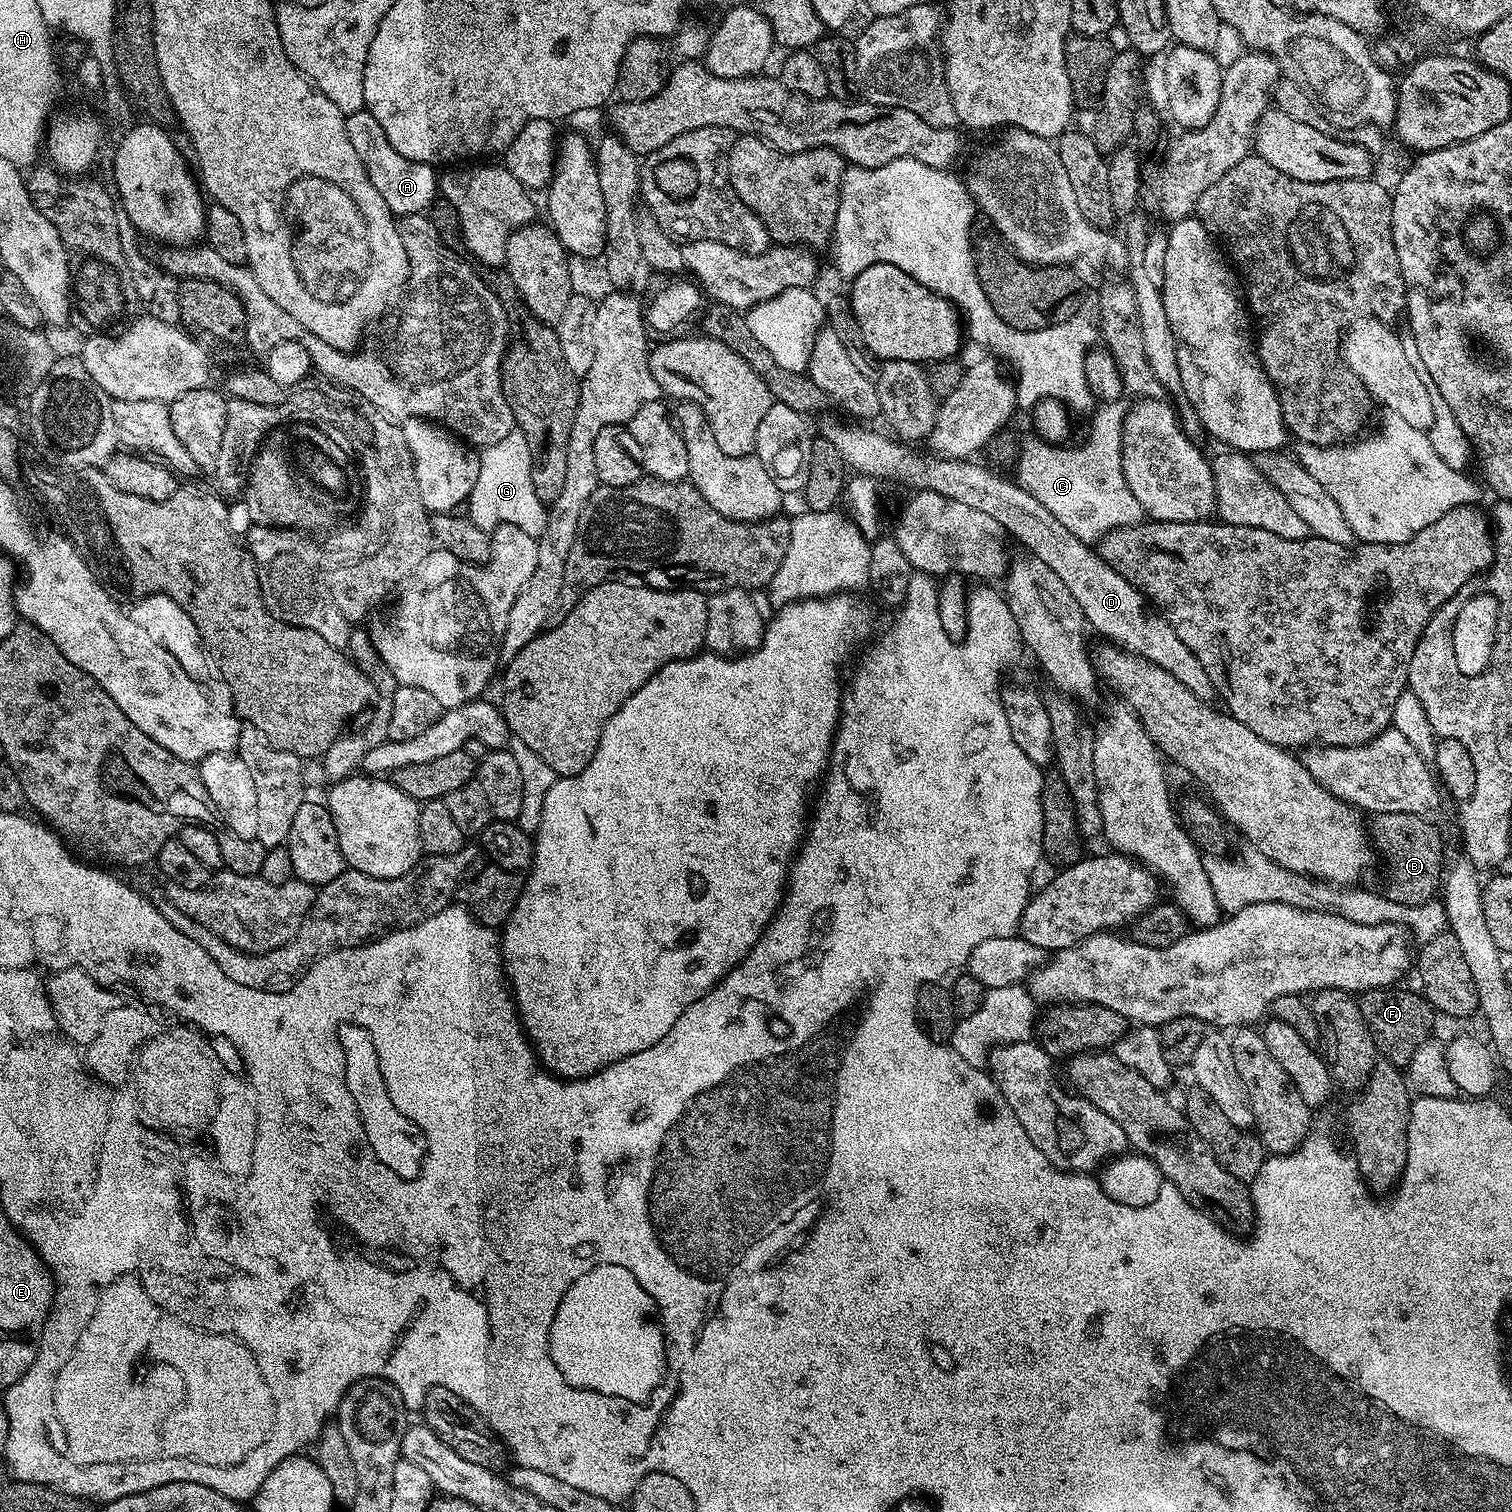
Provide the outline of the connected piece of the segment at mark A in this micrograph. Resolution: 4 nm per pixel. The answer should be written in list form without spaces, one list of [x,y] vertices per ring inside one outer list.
[[[367,110],[347,113],[344,125],[346,138],[350,138],[358,158],[362,158],[362,166],[366,166],[366,174],[374,190],[382,194],[382,202],[390,206],[393,216],[399,218],[419,212],[427,213],[431,209],[432,201],[438,196],[437,169],[430,164],[402,158],[402,154],[398,154],[398,150],[390,146],[390,138],[386,138],[382,126],[378,126],[378,118],[374,118],[374,114],[370,114]]]

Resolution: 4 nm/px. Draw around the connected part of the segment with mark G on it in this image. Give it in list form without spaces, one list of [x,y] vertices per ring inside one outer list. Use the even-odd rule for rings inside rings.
[[[518,430],[502,438],[501,441],[487,445],[479,455],[480,464],[478,479],[471,490],[471,494],[466,501],[466,514],[470,520],[478,525],[480,529],[490,532],[495,529],[497,524],[508,524],[518,526],[526,534],[539,537],[544,532],[548,524],[547,505],[537,498],[534,490],[532,478],[532,459],[530,458],[529,443]]]

